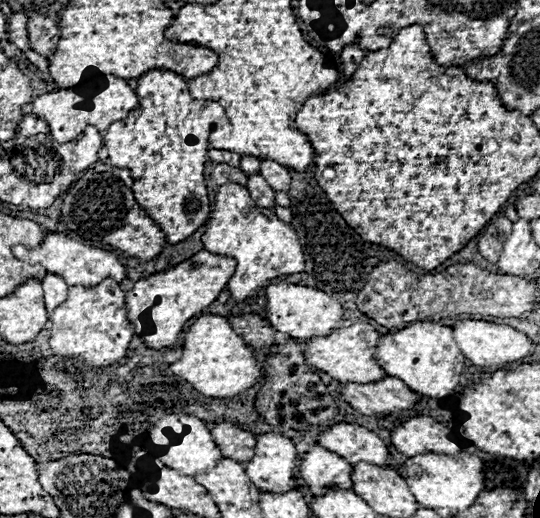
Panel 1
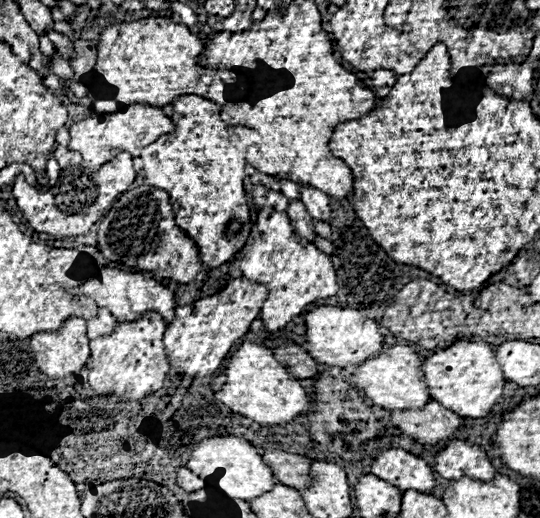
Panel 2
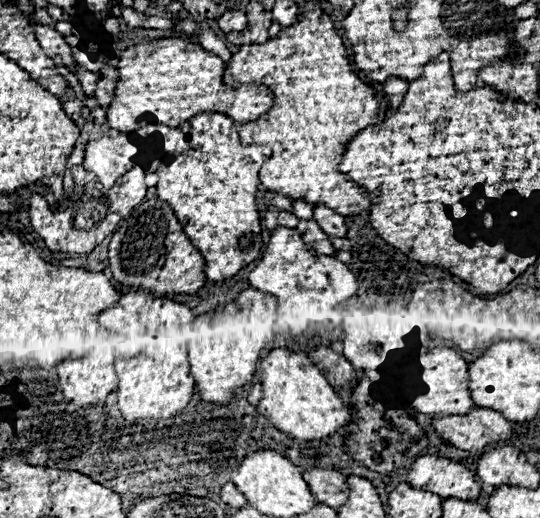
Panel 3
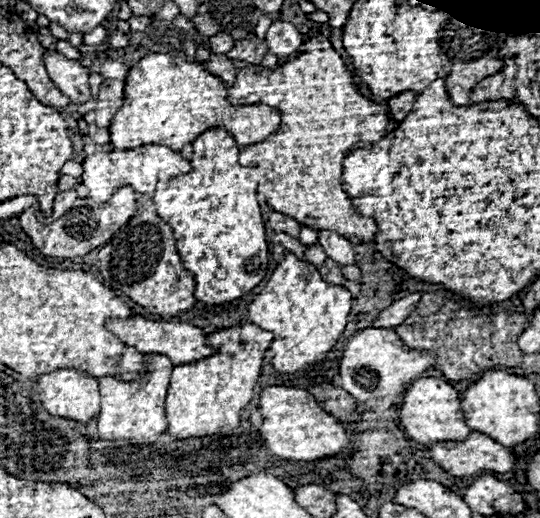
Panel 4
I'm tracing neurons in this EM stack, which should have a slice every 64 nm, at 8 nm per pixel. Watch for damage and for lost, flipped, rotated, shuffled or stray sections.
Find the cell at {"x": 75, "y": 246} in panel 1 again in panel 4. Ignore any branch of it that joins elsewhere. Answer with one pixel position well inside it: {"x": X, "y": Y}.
{"x": 183, "y": 344}

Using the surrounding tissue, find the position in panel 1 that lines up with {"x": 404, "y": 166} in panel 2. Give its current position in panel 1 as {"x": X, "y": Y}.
{"x": 369, "y": 141}

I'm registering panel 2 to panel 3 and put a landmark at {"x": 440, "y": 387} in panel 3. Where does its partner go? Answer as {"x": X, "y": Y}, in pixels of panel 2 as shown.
{"x": 404, "y": 384}

